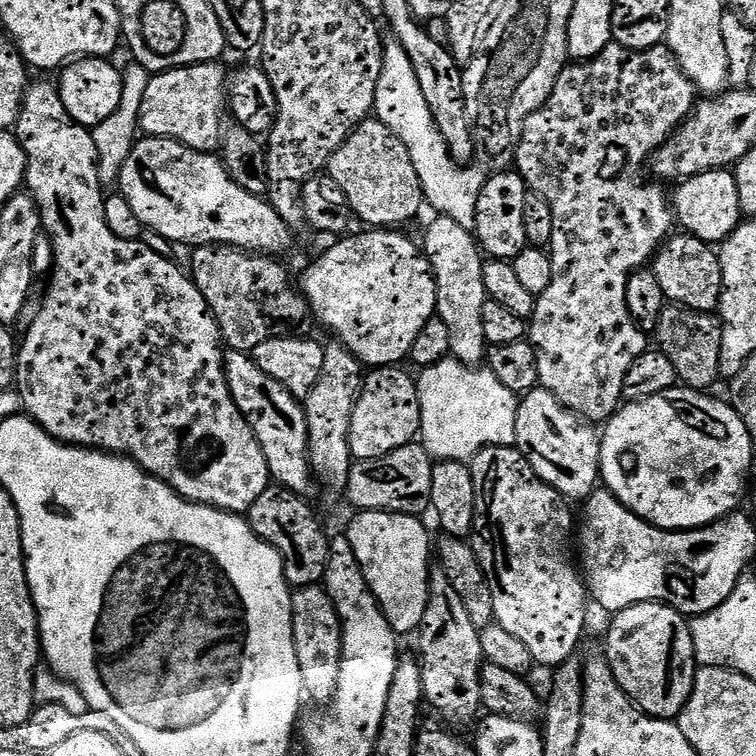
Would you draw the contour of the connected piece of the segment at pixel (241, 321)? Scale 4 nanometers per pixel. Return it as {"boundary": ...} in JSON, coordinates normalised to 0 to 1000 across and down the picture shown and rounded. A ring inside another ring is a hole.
{"boundary":[[[265,325],[254,339],[251,366],[267,386],[267,393],[276,401],[276,410],[292,437],[295,454],[306,464],[337,467],[341,458],[354,448],[365,446],[411,446],[413,434],[402,429],[405,398],[396,385],[386,382],[386,370],[369,343],[343,336],[319,333],[306,325]]]}

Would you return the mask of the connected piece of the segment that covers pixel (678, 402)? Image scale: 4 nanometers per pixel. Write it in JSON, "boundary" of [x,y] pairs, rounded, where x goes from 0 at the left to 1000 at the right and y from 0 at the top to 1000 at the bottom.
{"boundary":[[[903,511],[884,513],[880,519],[865,520],[864,524],[857,524],[849,529],[827,533],[824,537],[817,538],[815,545],[798,562],[791,610],[791,630],[798,644],[810,651],[812,659],[817,659],[817,664],[823,664],[823,669],[828,669],[840,683],[849,685],[866,698],[878,698],[884,704],[909,704],[911,698],[931,698],[946,688],[968,681],[980,671],[979,660],[984,656],[984,644],[989,640],[989,623],[995,619],[997,583],[992,579],[981,553],[968,541],[967,533],[958,530],[956,534],[955,530],[946,529],[944,525],[937,522],[942,521],[933,521],[930,517]]]}

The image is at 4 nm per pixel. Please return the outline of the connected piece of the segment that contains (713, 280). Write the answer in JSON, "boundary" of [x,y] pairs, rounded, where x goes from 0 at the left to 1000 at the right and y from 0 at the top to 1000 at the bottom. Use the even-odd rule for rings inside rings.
{"boundary":[[[894,310],[880,317],[868,335],[860,357],[870,368],[870,378],[876,378],[880,398],[910,407],[914,413],[946,414],[954,406],[958,389],[955,352],[948,329],[921,312],[901,311]]]}

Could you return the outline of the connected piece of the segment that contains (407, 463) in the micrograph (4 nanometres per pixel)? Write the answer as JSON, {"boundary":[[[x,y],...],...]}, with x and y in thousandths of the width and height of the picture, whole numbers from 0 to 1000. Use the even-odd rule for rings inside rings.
{"boundary":[[[546,585],[493,608],[471,608],[462,622],[458,660],[467,667],[467,673],[484,677],[530,677],[538,683],[558,683],[570,673],[570,627],[574,610],[560,586]]]}

